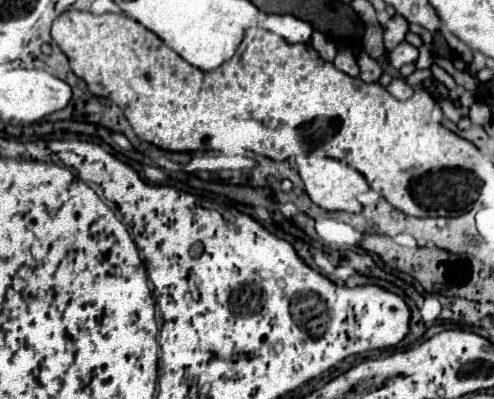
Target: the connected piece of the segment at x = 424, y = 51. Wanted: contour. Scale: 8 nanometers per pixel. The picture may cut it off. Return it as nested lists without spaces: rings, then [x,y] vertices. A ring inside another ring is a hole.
[[[421,45],[419,47],[419,59],[415,63],[419,69],[429,69],[433,65],[433,55],[431,55],[431,49],[427,45]]]

